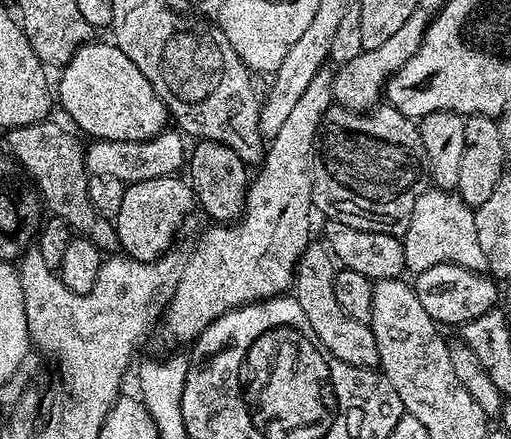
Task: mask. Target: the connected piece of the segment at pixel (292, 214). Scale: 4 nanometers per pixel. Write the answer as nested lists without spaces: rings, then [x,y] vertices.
[[[327,69],[319,70],[312,81],[309,82],[309,87],[305,89],[305,93],[297,100],[297,105],[291,110],[289,117],[282,123],[281,129],[277,135],[269,139],[269,146],[266,148],[265,154],[258,164],[257,170],[254,172],[253,178],[250,180],[247,189],[247,200],[243,206],[243,213],[235,220],[234,223],[226,225],[211,225],[211,228],[204,233],[199,239],[199,248],[192,253],[184,262],[183,272],[179,274],[179,280],[175,286],[175,291],[172,292],[170,298],[165,304],[165,319],[167,315],[167,331],[179,343],[190,344],[192,341],[199,338],[200,333],[209,326],[213,321],[217,321],[219,317],[225,313],[232,311],[234,307],[244,307],[246,303],[262,303],[265,299],[273,299],[277,295],[290,292],[295,282],[295,269],[299,266],[299,258],[305,253],[305,249],[312,242],[311,236],[311,215],[313,216],[313,177],[315,176],[315,164],[317,162],[317,140],[319,137],[319,126],[323,120],[325,112],[330,111],[333,106],[333,75]]]

